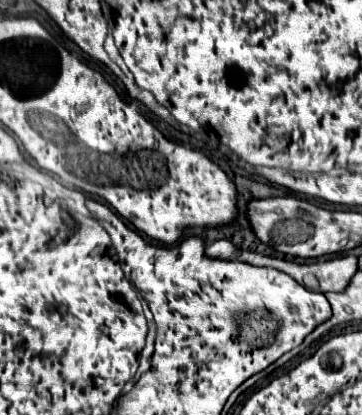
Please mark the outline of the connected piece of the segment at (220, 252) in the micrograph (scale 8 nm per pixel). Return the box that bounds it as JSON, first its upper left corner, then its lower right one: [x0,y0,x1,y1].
[207,240,233,260]

